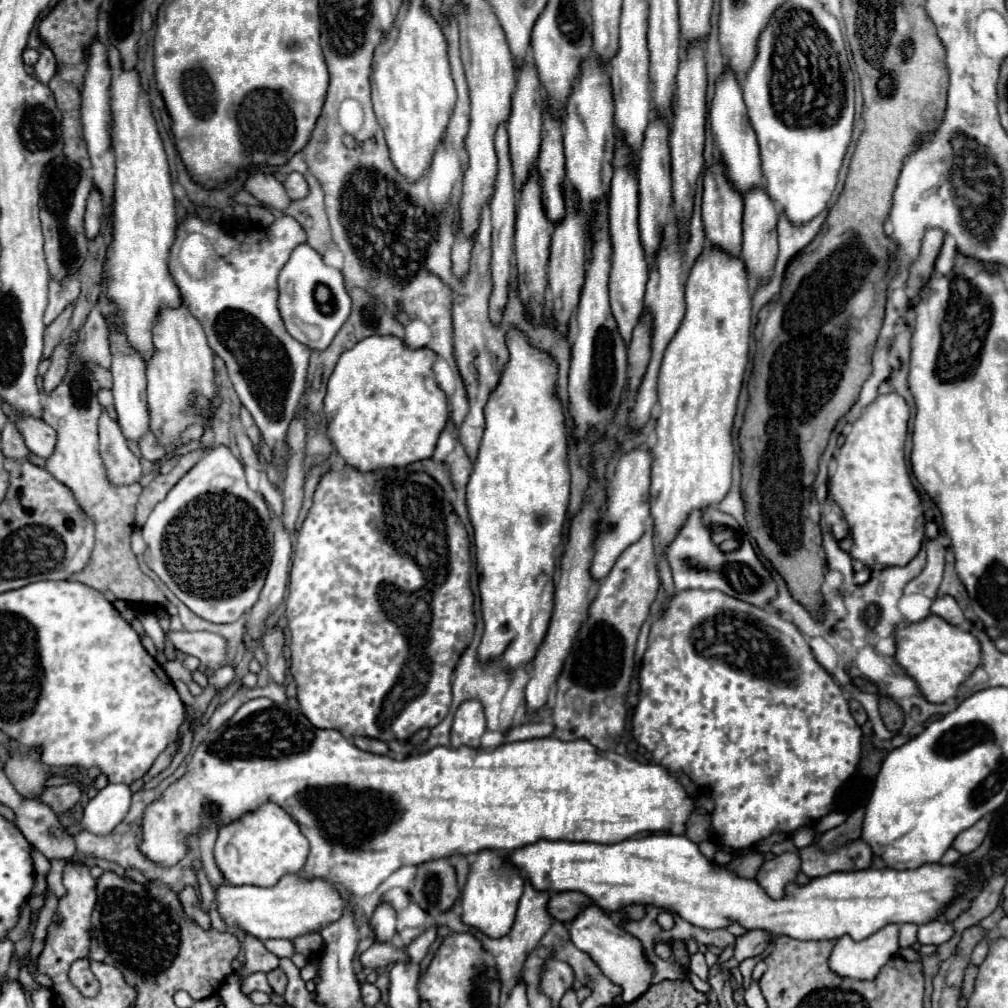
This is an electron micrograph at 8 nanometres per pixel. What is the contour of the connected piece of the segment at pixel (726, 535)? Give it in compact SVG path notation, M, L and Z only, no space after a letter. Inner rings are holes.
M717 506L693 510L679 528L677 536L663 548L663 556L673 572L677 592L687 588L721 590L723 594L753 606L763 606L777 594L771 574L759 562L751 542L747 542L745 534L741 532L739 522L725 512L719 512ZM729 546L733 550L727 550Z

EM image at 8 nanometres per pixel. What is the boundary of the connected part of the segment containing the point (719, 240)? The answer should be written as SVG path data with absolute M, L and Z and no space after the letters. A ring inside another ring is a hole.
M713 162L705 170L703 182L703 224L709 244L737 256L741 254L741 218L743 218L743 198L731 184L727 184L727 172L723 172L723 162Z

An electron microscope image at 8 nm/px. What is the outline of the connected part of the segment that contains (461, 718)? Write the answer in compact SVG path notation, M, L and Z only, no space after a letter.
M465 700L455 712L455 720L451 728L451 746L479 748L483 734L485 734L483 704L479 704L479 700Z

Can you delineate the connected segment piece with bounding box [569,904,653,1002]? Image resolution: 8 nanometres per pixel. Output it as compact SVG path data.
M589 904L587 908L583 908L583 912L579 912L579 916L575 916L575 920L569 924L569 936L579 950L587 952L599 964L599 968L605 976L611 978L611 982L623 988L621 998L625 1002L637 1000L649 988L653 966L645 962L641 942L635 936L627 934L621 926L613 924L609 914L605 914L597 904Z

